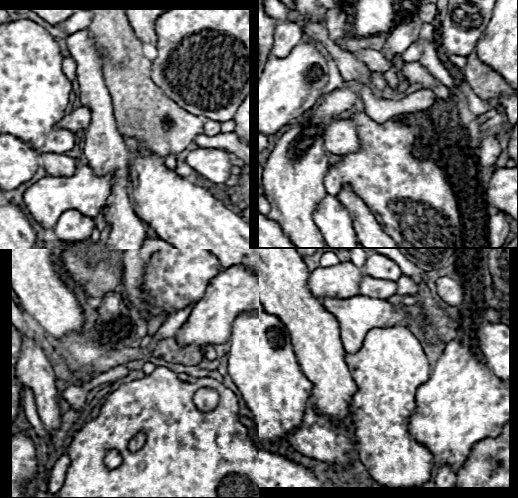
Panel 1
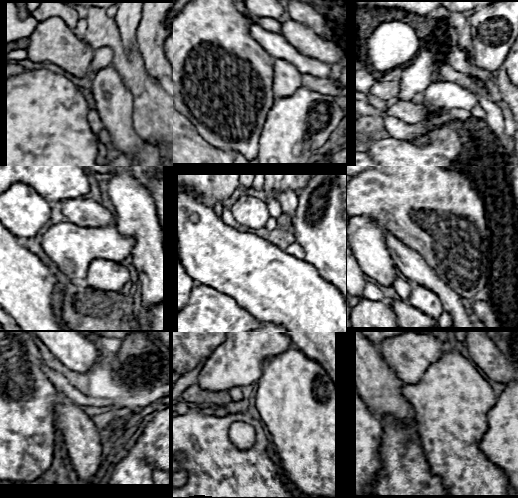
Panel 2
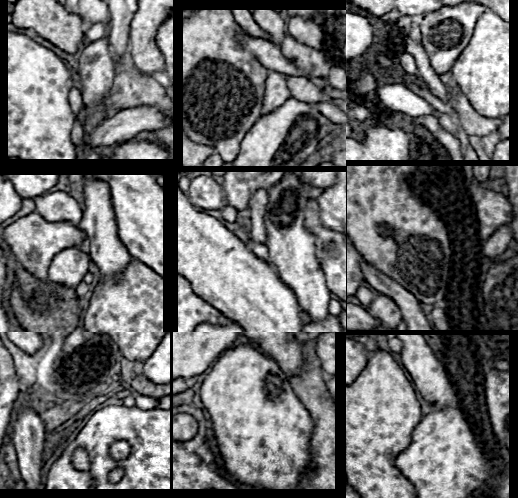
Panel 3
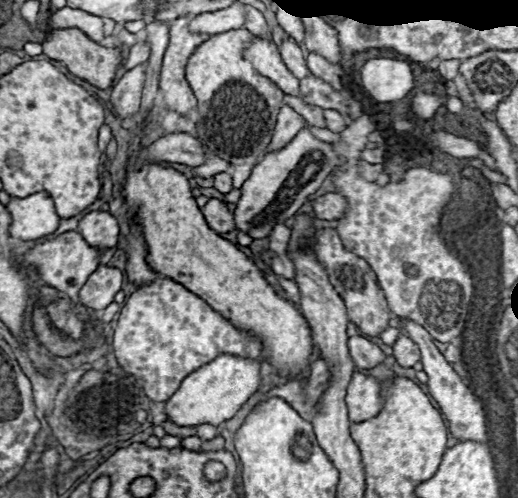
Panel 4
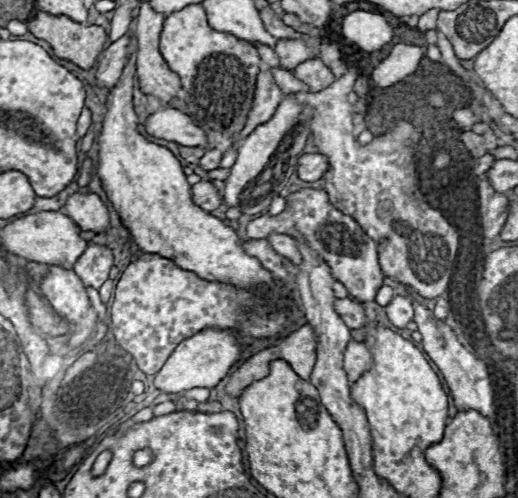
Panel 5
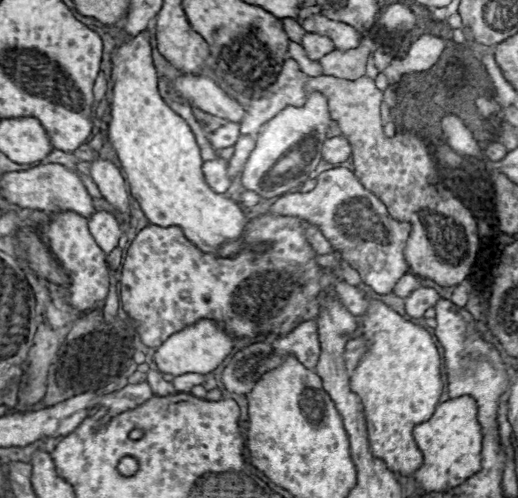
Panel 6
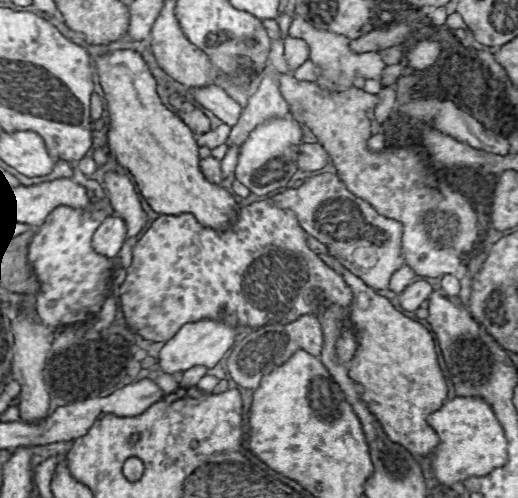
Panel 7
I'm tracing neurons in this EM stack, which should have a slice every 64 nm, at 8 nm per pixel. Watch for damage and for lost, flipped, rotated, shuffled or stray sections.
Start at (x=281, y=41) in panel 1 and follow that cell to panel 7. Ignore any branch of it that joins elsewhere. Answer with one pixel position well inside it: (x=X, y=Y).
(x=269, y=101)

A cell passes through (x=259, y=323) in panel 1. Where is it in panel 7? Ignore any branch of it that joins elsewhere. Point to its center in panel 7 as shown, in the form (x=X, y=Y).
(x=304, y=423)

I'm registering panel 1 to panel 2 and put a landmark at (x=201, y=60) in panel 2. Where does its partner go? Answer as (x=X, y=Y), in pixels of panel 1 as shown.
(x=196, y=42)

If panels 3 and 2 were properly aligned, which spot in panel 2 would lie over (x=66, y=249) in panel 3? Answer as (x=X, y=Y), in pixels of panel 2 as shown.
(x=104, y=259)

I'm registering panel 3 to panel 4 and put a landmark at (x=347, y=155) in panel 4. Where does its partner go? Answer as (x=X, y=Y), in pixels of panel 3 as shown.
(x=330, y=124)

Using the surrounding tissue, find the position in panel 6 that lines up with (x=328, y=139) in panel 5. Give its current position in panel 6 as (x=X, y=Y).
(x=359, y=122)

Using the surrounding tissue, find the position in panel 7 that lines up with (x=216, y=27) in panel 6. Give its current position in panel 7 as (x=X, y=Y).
(x=211, y=36)

